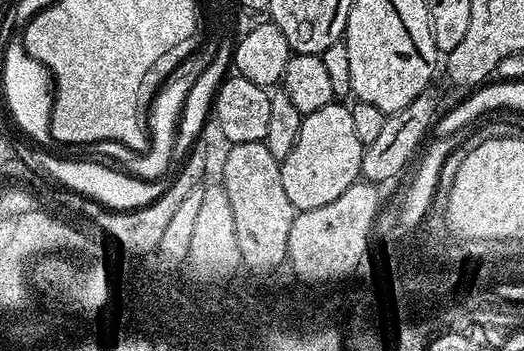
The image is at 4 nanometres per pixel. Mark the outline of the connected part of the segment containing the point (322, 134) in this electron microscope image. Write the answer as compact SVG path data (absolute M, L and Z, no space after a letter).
M331 103L328 107L320 107L320 111L305 114L296 147L292 147L280 163L284 191L295 210L324 207L324 203L332 203L332 199L344 195L344 191L359 180L363 148L360 139L356 139L349 104Z

